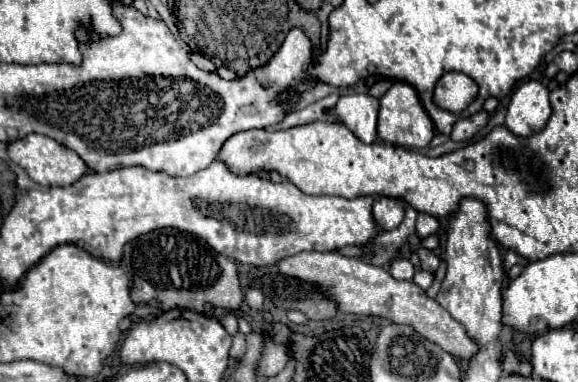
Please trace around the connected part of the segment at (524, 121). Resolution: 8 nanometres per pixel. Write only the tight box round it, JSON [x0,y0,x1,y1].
[506,81,552,137]

